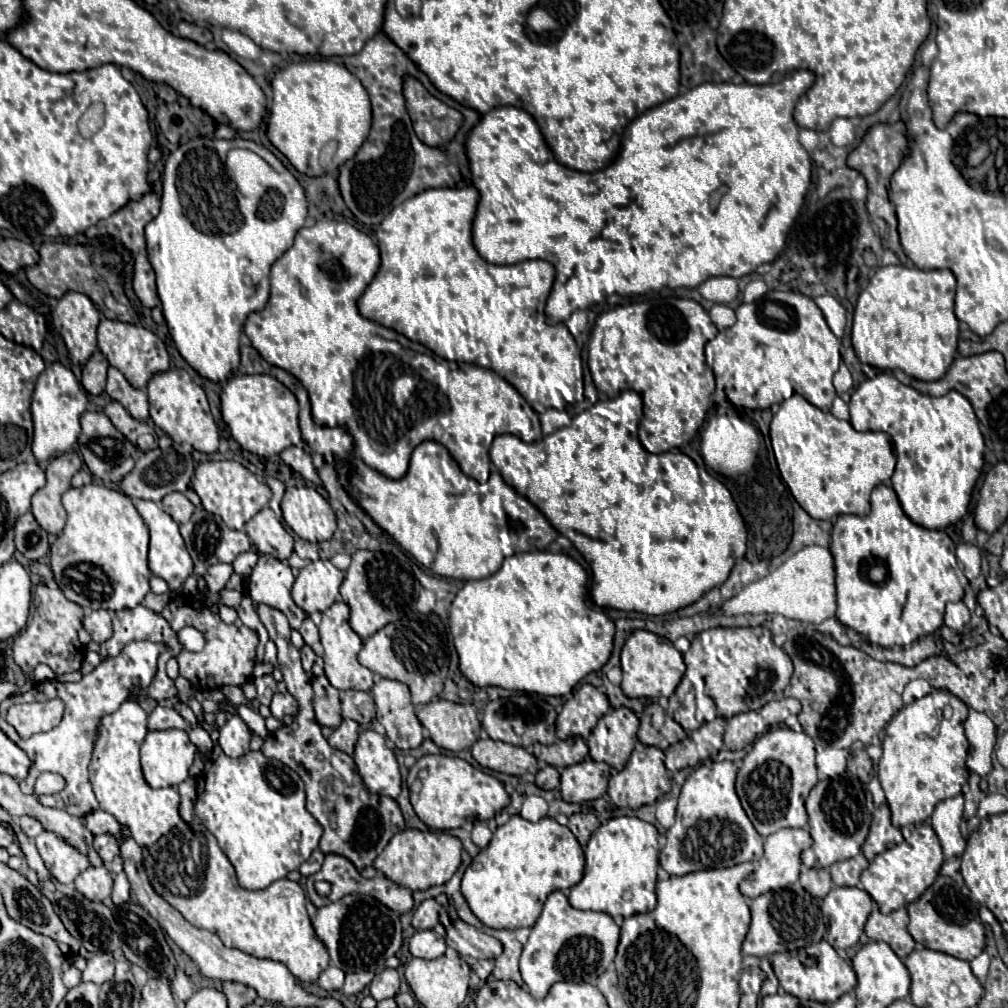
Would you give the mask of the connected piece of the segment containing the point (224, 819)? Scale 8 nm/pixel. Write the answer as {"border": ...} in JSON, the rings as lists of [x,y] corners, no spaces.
{"border":[[[248,752],[240,758],[230,758],[226,754],[210,758],[202,774],[202,786],[198,788],[196,814],[200,822],[214,834],[218,846],[232,862],[238,884],[248,890],[268,888],[272,882],[286,878],[288,872],[296,870],[304,860],[310,858],[322,836],[320,824],[306,810],[302,778],[286,764],[266,758],[262,752]]]}

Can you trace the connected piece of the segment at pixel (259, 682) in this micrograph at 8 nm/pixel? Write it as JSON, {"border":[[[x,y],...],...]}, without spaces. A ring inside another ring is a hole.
{"border":[[[264,674],[262,678],[256,678],[254,684],[256,684],[256,690],[258,690],[258,700],[268,706],[270,700],[272,700],[272,696],[276,694],[276,682],[274,682],[274,678],[270,674]]]}

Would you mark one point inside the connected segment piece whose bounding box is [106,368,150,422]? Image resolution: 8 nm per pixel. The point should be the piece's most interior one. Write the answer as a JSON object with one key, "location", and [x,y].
{"location":[135,400]}

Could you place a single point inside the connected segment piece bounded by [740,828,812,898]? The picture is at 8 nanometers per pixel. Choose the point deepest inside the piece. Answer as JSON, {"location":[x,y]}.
{"location":[780,865]}

